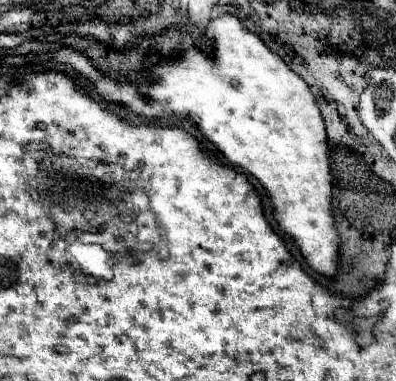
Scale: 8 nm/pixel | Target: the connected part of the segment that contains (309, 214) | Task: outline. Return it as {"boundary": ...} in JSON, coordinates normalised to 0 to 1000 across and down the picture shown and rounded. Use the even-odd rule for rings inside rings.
{"boundary":[[[551,42],[525,63],[515,84],[525,100],[545,110],[540,142],[520,147],[490,121],[455,152],[389,173],[384,189],[394,189],[399,210],[374,226],[359,226],[359,262],[354,236],[338,220],[298,220],[298,210],[258,199],[207,142],[187,131],[157,131],[157,147],[167,147],[167,163],[177,163],[177,173],[207,205],[232,215],[242,247],[263,268],[318,278],[343,304],[374,304],[399,315],[439,304],[449,315],[490,315],[500,346],[535,383],[545,383],[551,399],[586,436],[621,446],[667,488],[702,593],[742,630],[778,698],[793,714],[808,714],[813,724],[843,730],[854,719],[859,688],[859,614],[838,562],[838,457],[823,331],[793,262],[793,247],[783,241],[773,215],[753,194],[742,194],[702,142],[677,131],[672,115],[641,84],[621,79],[596,42]]]}

